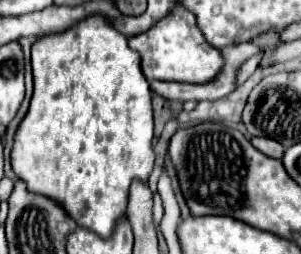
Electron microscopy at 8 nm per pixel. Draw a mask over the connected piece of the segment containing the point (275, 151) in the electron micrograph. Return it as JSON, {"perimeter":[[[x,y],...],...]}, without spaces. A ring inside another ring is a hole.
{"perimeter":[[[251,138],[251,144],[269,158],[283,158],[285,148],[273,138]]]}

